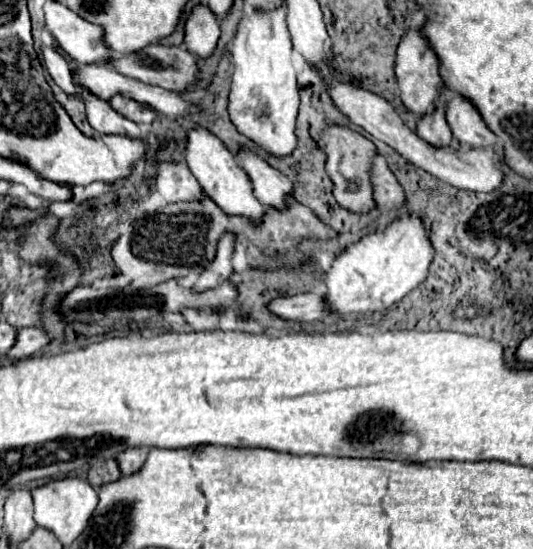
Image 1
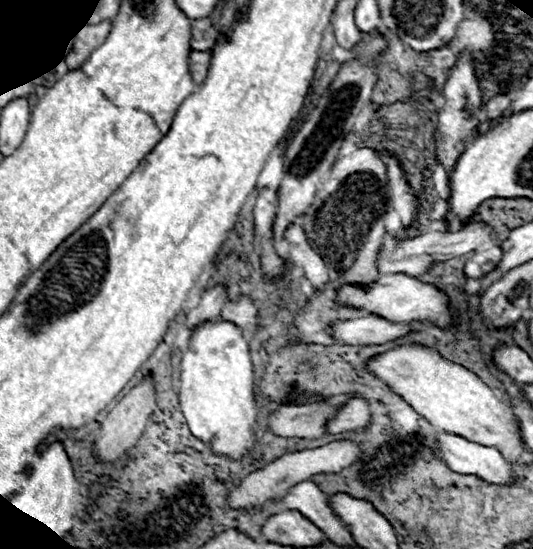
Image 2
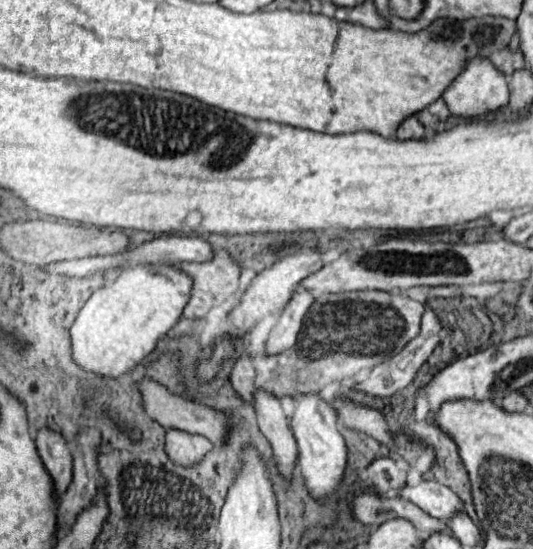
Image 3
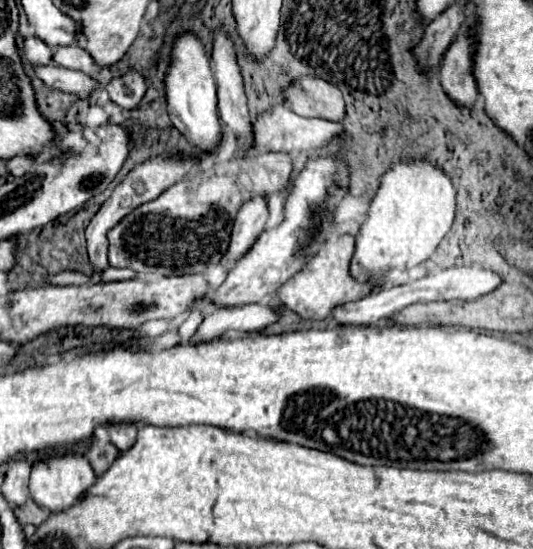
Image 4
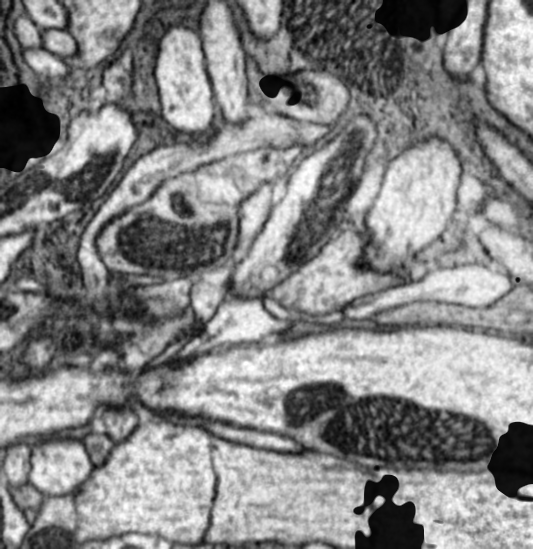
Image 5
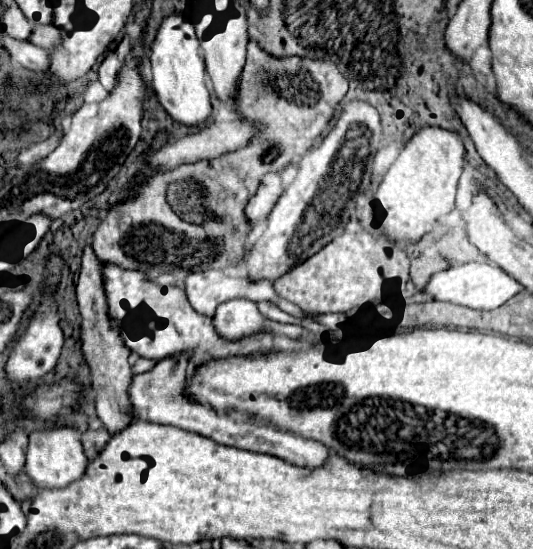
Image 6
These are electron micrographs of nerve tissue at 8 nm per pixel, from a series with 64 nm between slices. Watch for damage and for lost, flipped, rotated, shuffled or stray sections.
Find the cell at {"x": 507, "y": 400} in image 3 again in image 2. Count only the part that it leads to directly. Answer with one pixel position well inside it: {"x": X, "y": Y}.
{"x": 493, "y": 108}

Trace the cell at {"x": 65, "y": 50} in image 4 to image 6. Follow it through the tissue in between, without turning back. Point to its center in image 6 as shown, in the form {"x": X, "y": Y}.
{"x": 48, "y": 37}

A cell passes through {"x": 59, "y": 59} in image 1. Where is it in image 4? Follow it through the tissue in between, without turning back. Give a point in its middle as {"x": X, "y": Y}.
{"x": 38, "y": 53}

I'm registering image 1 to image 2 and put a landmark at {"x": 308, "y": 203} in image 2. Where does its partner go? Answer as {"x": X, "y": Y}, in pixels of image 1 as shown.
{"x": 182, "y": 276}

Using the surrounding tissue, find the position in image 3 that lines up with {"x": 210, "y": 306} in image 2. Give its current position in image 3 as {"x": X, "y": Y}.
{"x": 204, "y": 256}

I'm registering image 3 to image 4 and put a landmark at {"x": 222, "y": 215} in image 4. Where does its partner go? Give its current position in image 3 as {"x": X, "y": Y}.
{"x": 302, "y": 351}

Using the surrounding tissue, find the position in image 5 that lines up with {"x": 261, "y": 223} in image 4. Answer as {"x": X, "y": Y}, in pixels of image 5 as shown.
{"x": 259, "y": 222}

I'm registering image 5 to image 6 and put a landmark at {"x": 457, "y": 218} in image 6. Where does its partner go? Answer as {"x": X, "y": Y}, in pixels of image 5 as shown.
{"x": 457, "y": 218}

